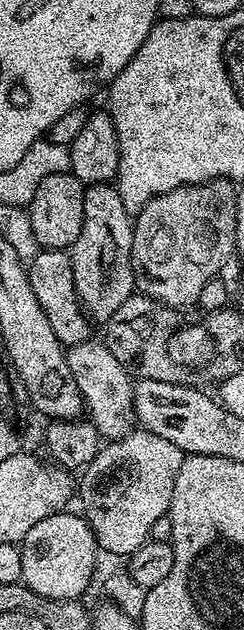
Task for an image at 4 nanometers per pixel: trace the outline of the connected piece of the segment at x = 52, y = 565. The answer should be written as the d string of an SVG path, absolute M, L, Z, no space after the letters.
M69 513L52 514L47 520L39 520L39 524L35 524L19 543L22 558L20 581L25 589L34 590L43 600L68 602L80 599L97 566L99 547L93 529L80 513Z

